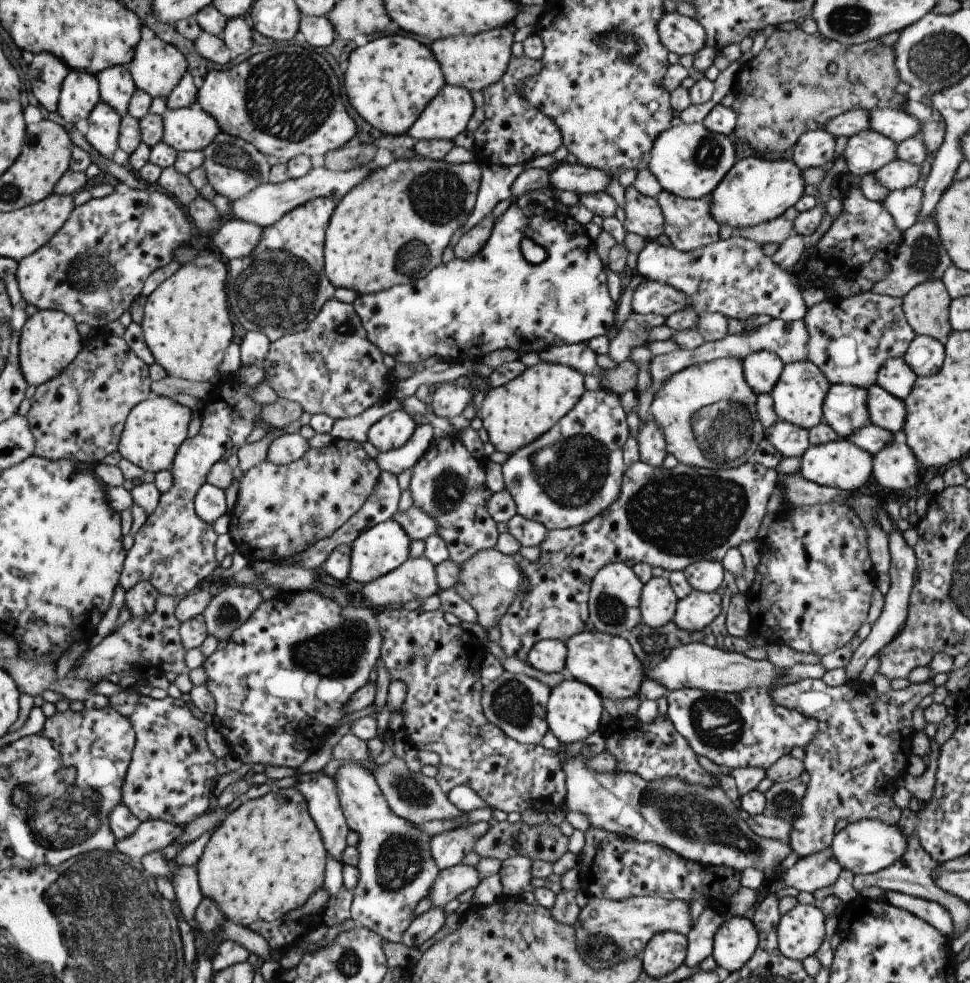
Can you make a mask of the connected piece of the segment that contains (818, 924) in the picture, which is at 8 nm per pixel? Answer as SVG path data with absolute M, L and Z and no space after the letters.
M795 904L780 917L776 929L779 953L795 961L814 955L824 936L824 916L811 904Z

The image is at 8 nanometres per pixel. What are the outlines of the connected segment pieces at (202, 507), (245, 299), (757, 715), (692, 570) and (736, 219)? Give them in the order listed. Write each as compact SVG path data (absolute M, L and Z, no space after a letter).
M201 484L193 500L195 515L206 524L213 524L226 513L224 492L211 484Z
M313 198L299 204L277 222L261 230L259 241L253 252L245 258L227 260L226 304L232 321L239 322L245 331L261 332L270 342L274 342L299 330L305 330L319 308L334 296L335 288L325 276L323 267L323 246L327 224L334 206L330 198Z
M793 664L779 674L771 686L747 686L737 692L701 691L683 688L665 694L667 719L675 731L689 744L696 756L707 758L727 768L761 768L772 766L781 756L790 755L793 747L805 747L817 734L817 722L795 710L783 708L771 700L771 692L779 686L799 680L820 679L825 673L822 664Z
M701 560L685 566L683 576L691 590L701 593L716 592L723 582L723 568L719 561Z
M755 154L737 160L712 191L709 214L717 224L727 224L733 231L778 218L803 196L806 183L801 172L793 160L766 160Z

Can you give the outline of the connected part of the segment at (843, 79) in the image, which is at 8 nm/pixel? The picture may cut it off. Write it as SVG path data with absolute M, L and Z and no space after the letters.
M799 27L791 32L783 32L782 30L776 28L774 32L766 38L763 48L757 56L751 58L748 62L742 64L740 72L737 74L735 87L733 88L733 104L731 106L733 112L736 113L737 122L735 129L732 133L741 142L745 142L749 145L749 148L753 149L756 154L771 154L771 152L785 152L787 148L791 148L797 138L808 131L813 131L814 129L823 129L823 126L840 113L849 110L861 110L869 111L875 108L889 108L904 111L906 96L903 96L894 91L895 86L898 84L899 76L897 76L897 70L895 70L895 52L891 46L884 46L878 40L871 40L859 45L841 45L839 42L828 40L824 38L818 31L814 34L805 34L803 30Z

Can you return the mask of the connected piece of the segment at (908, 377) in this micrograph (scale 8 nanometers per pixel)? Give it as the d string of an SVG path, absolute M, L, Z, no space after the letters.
M887 358L877 370L875 385L891 396L903 400L913 389L913 382L917 378L901 358Z

